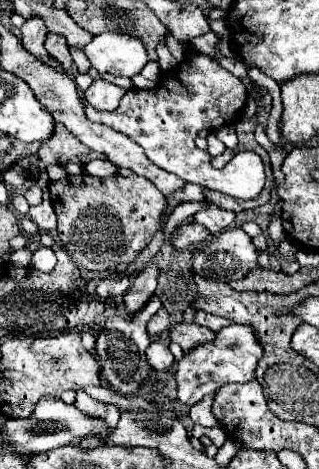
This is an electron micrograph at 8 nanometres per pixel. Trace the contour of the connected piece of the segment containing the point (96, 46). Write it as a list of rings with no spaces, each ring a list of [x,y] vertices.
[[[105,32],[85,46],[85,56],[101,74],[133,78],[149,62],[147,48],[141,38],[121,32]]]

